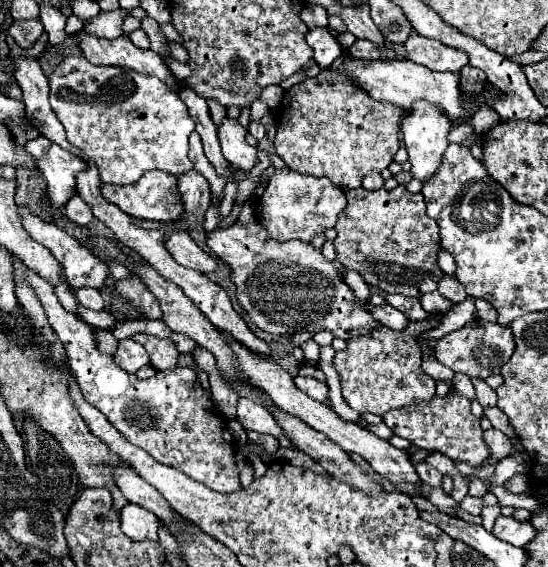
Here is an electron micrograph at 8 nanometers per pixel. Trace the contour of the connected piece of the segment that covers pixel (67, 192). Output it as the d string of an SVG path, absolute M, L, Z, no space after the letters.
M45 137L25 143L25 149L35 157L37 169L47 181L49 197L55 205L65 205L75 193L75 175L87 169L85 161Z

